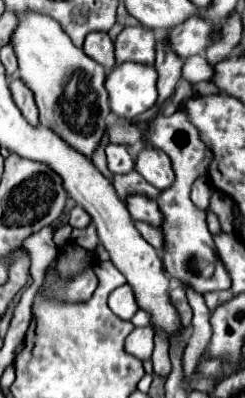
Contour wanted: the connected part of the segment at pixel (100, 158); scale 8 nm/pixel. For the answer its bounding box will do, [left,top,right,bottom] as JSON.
[92,130,113,182]

